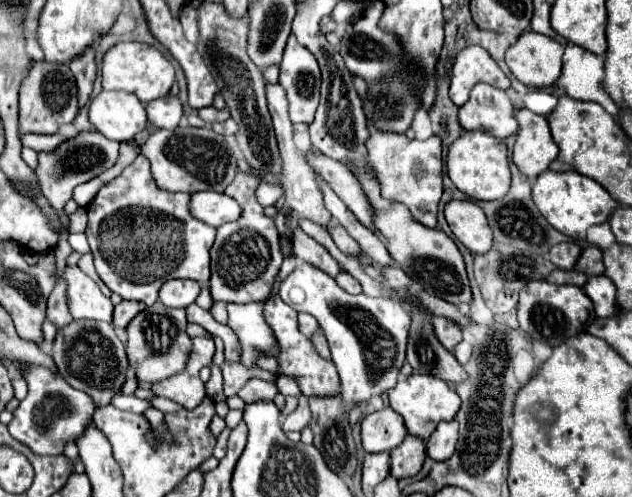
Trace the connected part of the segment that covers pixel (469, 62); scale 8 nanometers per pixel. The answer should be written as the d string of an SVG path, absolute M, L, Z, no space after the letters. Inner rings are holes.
M479 45L465 47L453 63L451 71L451 91L449 97L455 105L463 105L469 99L471 89L477 83L489 83L501 91L511 87L509 77L499 69L495 59Z

